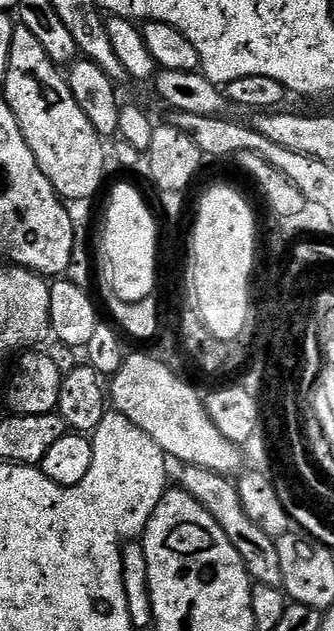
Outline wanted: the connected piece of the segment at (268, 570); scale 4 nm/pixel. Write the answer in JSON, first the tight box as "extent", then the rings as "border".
{"extent":[178,465,282,589],"border":[[[183,465],[180,470],[178,484],[186,489],[189,495],[193,495],[193,499],[197,499],[197,503],[201,503],[201,507],[205,507],[209,515],[213,515],[213,519],[217,519],[217,527],[221,527],[229,543],[237,547],[237,555],[241,555],[252,582],[282,589],[281,559],[277,556],[275,538],[265,535],[265,531],[261,531],[261,527],[257,527],[253,519],[249,519],[245,507],[241,507],[238,484],[231,477],[222,477],[220,473],[214,473],[205,467]]]}

